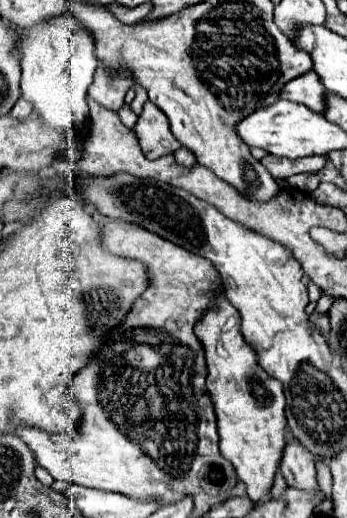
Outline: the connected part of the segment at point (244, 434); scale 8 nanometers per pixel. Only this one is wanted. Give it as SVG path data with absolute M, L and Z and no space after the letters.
M225 296L217 298L217 310L209 310L203 320L195 326L195 334L201 340L207 356L207 388L211 400L215 402L217 414L217 428L219 428L219 450L221 454L235 466L239 480L247 486L249 498L265 498L265 492L271 492L275 474L279 470L279 458L283 456L283 446L287 444L287 422L285 422L285 396L283 384L265 374L265 370L257 364L257 352L243 340L241 336L241 316L239 312L227 302Z

